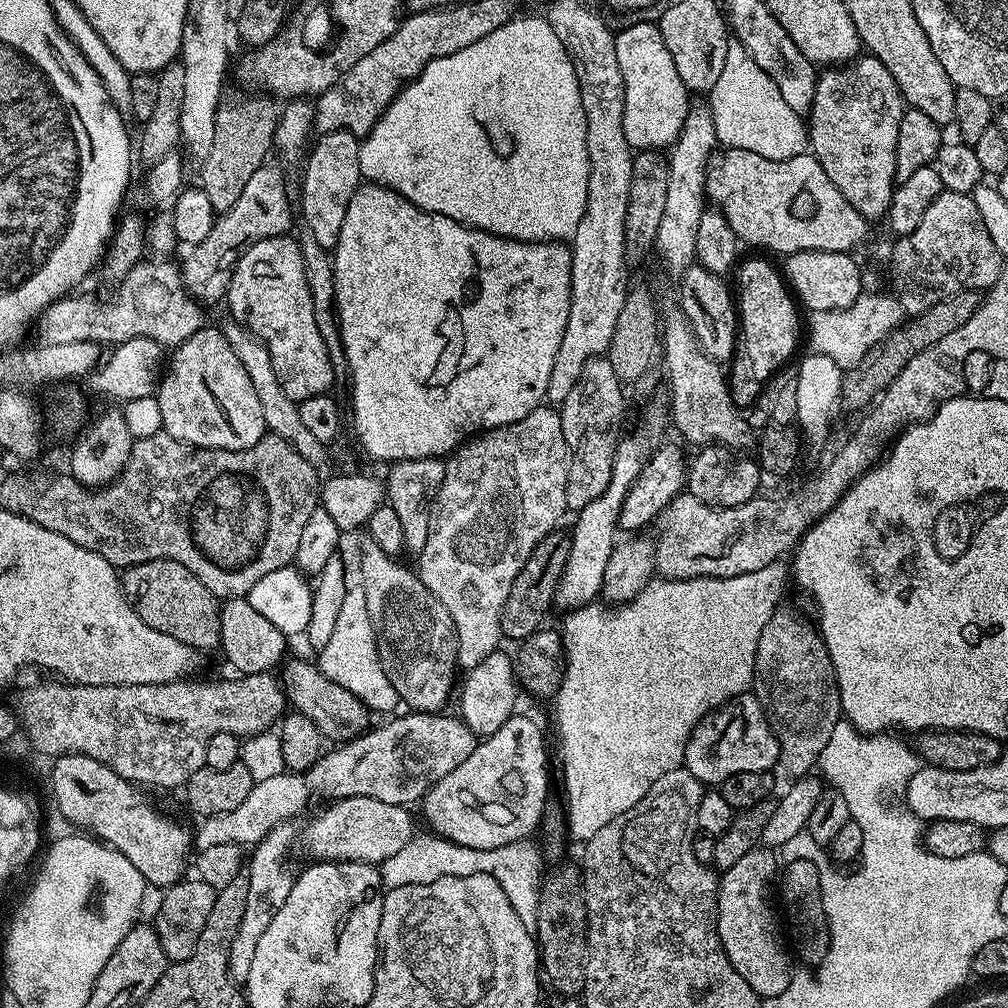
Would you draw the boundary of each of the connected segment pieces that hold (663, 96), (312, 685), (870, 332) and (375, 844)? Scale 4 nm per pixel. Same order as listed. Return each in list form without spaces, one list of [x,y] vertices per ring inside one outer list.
[[[655,23],[632,24],[621,32],[617,31],[615,38],[618,70],[622,70],[622,86],[624,87],[622,134],[626,134],[626,142],[633,150],[671,149],[684,125],[684,119],[690,107],[690,93],[688,87],[682,82],[682,78],[678,78],[674,58],[670,58],[670,50],[666,50],[666,42],[662,42],[659,27]]]
[[[285,659],[282,664],[284,676],[282,675],[282,687],[287,700],[295,711],[302,713],[329,741],[345,742],[363,735],[370,728],[368,716],[370,709],[350,690],[342,690],[338,682],[330,682],[320,673],[319,667],[308,660]]]
[[[883,292],[861,293],[849,308],[842,311],[814,311],[809,313],[810,322],[806,324],[806,342],[810,344],[809,351],[813,355],[830,357],[842,370],[855,368],[888,335],[893,334],[903,323],[904,311],[895,296]]]
[[[354,795],[334,800],[327,806],[329,807],[313,820],[310,840],[304,844],[305,850],[316,862],[353,860],[379,866],[386,858],[398,854],[398,850],[402,850],[402,846],[406,846],[406,842],[410,842],[418,832],[411,814],[408,813],[411,811],[402,804]]]

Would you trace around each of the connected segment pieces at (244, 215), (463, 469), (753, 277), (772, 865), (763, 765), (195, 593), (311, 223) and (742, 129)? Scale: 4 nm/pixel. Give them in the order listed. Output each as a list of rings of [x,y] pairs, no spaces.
[[[265,166],[254,170],[238,202],[234,202],[230,210],[217,215],[214,226],[210,226],[210,234],[206,234],[202,242],[191,245],[187,249],[188,257],[182,260],[182,271],[188,293],[205,305],[216,304],[219,300],[221,303],[228,295],[228,287],[232,281],[232,269],[240,261],[240,255],[250,246],[266,238],[282,236],[293,231],[291,229],[292,208],[294,212],[293,197],[292,200],[288,197],[284,176],[278,169]]]
[[[541,406],[516,424],[491,428],[465,440],[447,457],[442,484],[432,501],[430,534],[426,546],[418,553],[418,575],[434,598],[450,610],[450,618],[456,627],[456,662],[461,669],[478,666],[482,658],[501,647],[500,615],[506,594],[510,594],[514,578],[518,578],[538,542],[542,542],[546,534],[557,531],[559,524],[556,523],[563,518],[564,512],[569,511],[566,502],[567,455],[559,411],[555,407]]]
[[[748,260],[740,268],[740,296],[738,292],[738,336],[742,341],[742,351],[750,357],[754,374],[762,382],[767,382],[789,363],[788,360],[796,352],[796,343],[802,340],[802,320],[796,313],[797,301],[790,291],[783,275],[772,264],[764,260]]]
[[[757,846],[745,854],[734,866],[723,869],[716,889],[716,929],[725,954],[734,970],[746,978],[746,982],[761,998],[782,994],[790,986],[794,975],[780,924],[776,921],[774,904],[774,881],[778,876],[778,856],[775,851]]]
[[[745,694],[737,696],[735,700],[729,700],[727,704],[709,712],[690,734],[690,738],[684,747],[683,767],[694,774],[701,784],[705,786],[719,786],[730,774],[742,774],[742,770],[762,770],[763,772],[775,769],[780,758],[778,738],[774,730],[768,724],[765,716],[764,705],[755,695]]]
[[[173,560],[142,562],[133,568],[123,569],[122,583],[125,596],[146,626],[154,626],[154,630],[162,630],[162,634],[178,638],[178,642],[196,649],[200,654],[211,648],[219,649],[222,638],[221,601],[213,592],[206,590],[206,586],[198,582],[194,574],[190,574],[186,566]]]
[[[326,132],[319,137],[316,145],[311,145],[304,164],[304,177],[300,180],[300,200],[298,196],[298,208],[304,211],[303,227],[310,234],[314,234],[314,242],[326,250],[335,249],[338,234],[342,230],[342,218],[346,218],[346,210],[350,206],[350,198],[357,188],[361,187],[362,177],[360,174],[360,140],[352,132]]]
[[[738,42],[728,45],[726,66],[722,66],[722,74],[712,87],[710,107],[717,141],[724,148],[750,150],[750,154],[762,154],[762,158],[771,160],[794,158],[809,151],[805,117],[790,110],[770,74]]]

